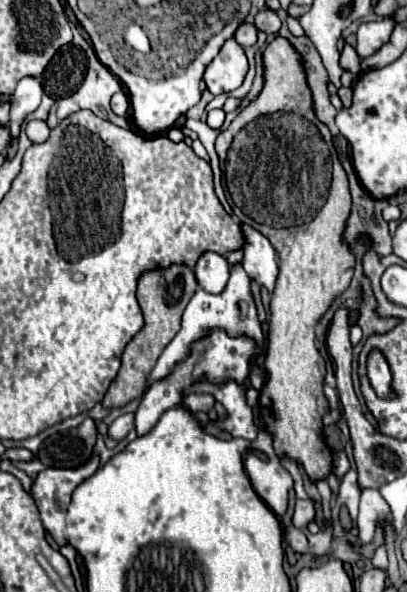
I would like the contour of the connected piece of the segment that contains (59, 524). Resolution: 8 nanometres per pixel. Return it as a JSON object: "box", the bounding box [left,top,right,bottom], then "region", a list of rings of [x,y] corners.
{"box":[31,454,99,546],"region":[[[93,454],[93,458],[83,464],[83,468],[75,468],[75,470],[63,470],[63,468],[47,468],[43,472],[37,474],[37,478],[33,480],[33,486],[31,486],[31,494],[33,494],[33,500],[41,512],[41,520],[43,520],[43,526],[47,528],[47,532],[53,536],[53,540],[57,542],[57,546],[65,546],[67,544],[67,536],[65,536],[65,512],[67,512],[67,506],[71,502],[71,494],[73,490],[85,482],[87,478],[91,478],[99,468],[99,456]]]}

